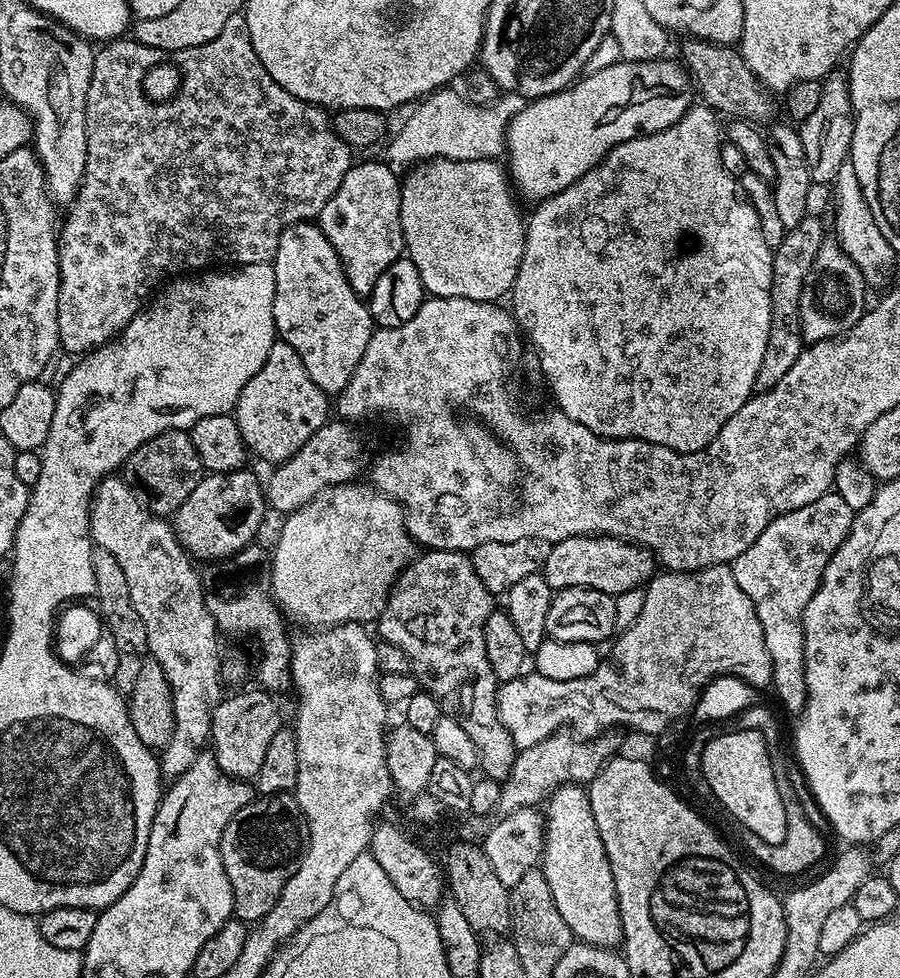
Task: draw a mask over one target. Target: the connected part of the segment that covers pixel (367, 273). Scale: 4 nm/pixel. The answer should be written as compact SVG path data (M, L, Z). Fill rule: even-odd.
M353 163L342 178L342 186L334 190L330 202L322 206L318 223L322 234L334 246L342 270L350 286L361 298L367 298L374 290L374 282L382 278L382 270L390 262L405 255L404 235L400 221L400 186L397 173L387 163Z

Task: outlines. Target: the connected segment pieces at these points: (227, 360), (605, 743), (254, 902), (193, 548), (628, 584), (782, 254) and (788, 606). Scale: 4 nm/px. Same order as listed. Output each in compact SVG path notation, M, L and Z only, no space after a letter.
M271 263L242 264L231 270L208 270L203 274L192 274L187 278L173 279L151 303L141 308L128 321L117 339L108 341L101 348L91 349L85 355L88 356L85 360L78 361L65 374L60 388L55 389L54 418L50 422L46 442L43 448L39 449L42 474L38 474L38 482L28 493L26 514L22 514L22 522L16 531L16 540L12 544L10 553L12 597L8 600L6 634L34 634L34 644L40 648L40 644L44 640L44 654L50 654L48 652L48 612L52 612L52 604L56 604L56 600L64 600L64 596L80 596L80 592L88 592L88 588L96 588L94 586L94 566L92 565L94 545L90 530L90 514L92 513L92 496L101 480L106 476L113 475L117 470L123 469L130 454L134 450L138 450L138 446L142 446L142 442L163 432L191 429L192 425L207 416L223 416L231 413L242 394L242 386L246 386L246 382L250 382L250 378L254 378L254 374L258 374L258 370L262 370L262 362L266 362L266 354L270 354L270 346L276 343L277 339L276 323L274 322L274 270Z
M557 730L534 746L519 749L510 774L500 785L496 812L500 816L509 816L519 808L539 805L540 799L541 803L547 794L555 792L561 784L587 785L613 759L617 751L615 742L608 736L611 735L577 738L571 731Z
M277 792L274 796L253 798L230 822L226 822L226 830L220 839L222 866L226 870L226 878L230 878L232 887L232 910L237 920L258 922L280 901L286 882L290 882L293 874L300 869L300 860L308 848L308 823L304 820L304 811L295 795Z
M248 471L214 472L201 476L198 486L194 486L194 491L190 493L190 498L186 498L186 502L182 502L180 509L175 512L174 531L189 556L197 561L204 560L203 562L226 560L257 539L256 531L264 520L264 512L266 513L266 488L262 480Z
M575 536L566 538L552 545L550 554L546 558L542 569L544 581L553 590L562 588L593 588L602 590L611 596L621 596L626 590L643 585L654 575L654 557L649 549L632 543L631 540L622 540L618 536Z
M809 214L798 222L798 226L787 229L782 238L782 246L774 249L772 254L772 285L770 294L770 310L772 325L770 338L766 342L766 354L762 358L762 366L758 366L757 389L773 388L786 370L798 362L806 341L800 335L800 295L804 293L812 274L812 264L816 261L818 250L826 243L824 224L815 214Z
M829 490L822 498L814 498L798 510L782 513L758 538L754 546L731 561L730 567L738 586L754 602L762 634L766 638L766 650L772 659L771 691L776 691L784 708L793 714L804 711L806 678L804 677L804 621L806 602L814 598L822 582L822 574L830 558L842 546L852 528L854 514L835 490Z

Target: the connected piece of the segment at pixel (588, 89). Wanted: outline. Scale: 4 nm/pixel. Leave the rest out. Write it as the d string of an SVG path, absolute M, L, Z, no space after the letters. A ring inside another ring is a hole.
M620 59L617 64L581 75L560 92L527 101L524 109L509 122L506 133L506 171L515 191L531 202L550 198L566 190L566 186L578 182L578 178L600 163L614 146L674 126L674 122L678 122L693 107L694 92L687 71L675 59L668 59Z

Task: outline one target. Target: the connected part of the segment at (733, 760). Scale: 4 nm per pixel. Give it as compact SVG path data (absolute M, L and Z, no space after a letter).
M737 727L737 732L721 731L719 736L704 745L701 756L702 780L708 784L711 795L717 802L741 824L744 832L753 832L762 838L762 842L781 844L786 838L787 814L779 798L778 787L775 786L774 771L771 770L773 757L768 756L770 745L764 740L762 734L754 729Z

